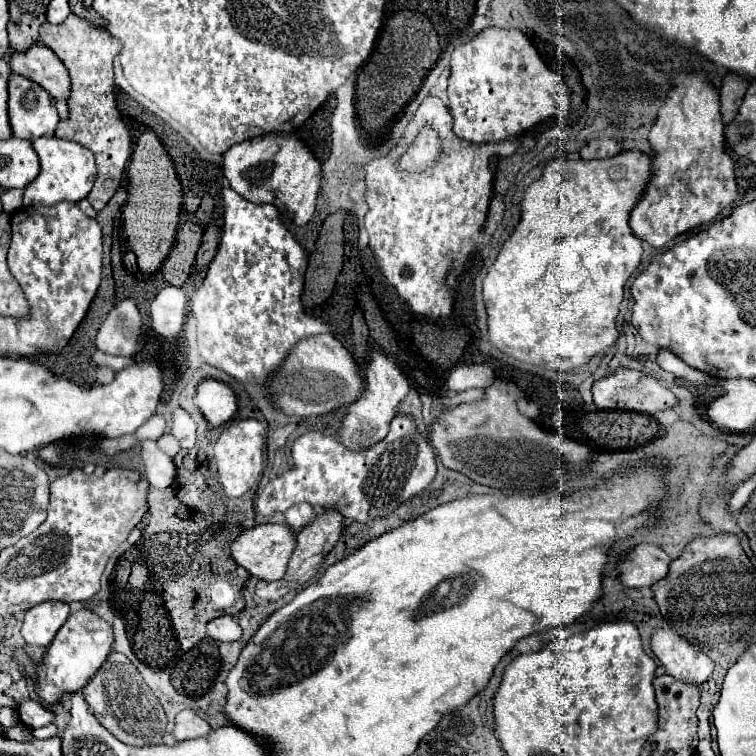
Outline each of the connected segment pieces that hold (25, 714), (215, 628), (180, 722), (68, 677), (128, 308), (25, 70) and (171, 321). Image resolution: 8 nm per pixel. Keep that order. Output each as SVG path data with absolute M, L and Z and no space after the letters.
M32 699L22 701L16 711L18 711L20 723L24 723L24 725L28 725L28 727L32 727L32 729L44 727L44 725L52 723L52 719L54 719L52 709L46 709L42 703L32 701Z
M222 615L208 623L208 635L214 641L238 641L242 635L242 629L234 617Z
M186 709L186 711L180 711L176 715L176 725L174 725L174 739L176 741L186 741L186 739L196 739L196 737L204 737L208 735L212 729L210 725L198 717L194 711Z
M80 609L72 613L56 633L54 641L46 647L44 657L36 663L34 689L38 697L48 705L56 705L62 699L62 695L80 691L90 681L90 677L102 667L110 651L112 651L112 627L90 609Z
M132 299L118 303L102 323L96 345L108 355L134 355L138 351L140 313Z
M44 43L32 45L24 53L10 53L10 69L16 75L24 75L44 87L54 99L68 99L70 79L64 63Z
M168 285L158 291L150 305L152 327L162 337L176 337L184 325L184 297L178 301L176 287Z

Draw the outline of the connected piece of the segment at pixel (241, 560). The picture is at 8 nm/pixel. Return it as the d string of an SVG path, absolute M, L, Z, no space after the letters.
M262 523L248 531L244 531L236 543L232 545L232 555L238 565L242 565L250 575L262 579L262 581L278 581L286 573L288 559L292 551L296 549L296 535L288 525L278 523Z

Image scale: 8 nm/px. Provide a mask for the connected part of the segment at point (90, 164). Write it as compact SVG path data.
M40 137L32 141L32 147L40 159L40 173L30 185L26 185L22 197L24 205L44 207L44 205L56 205L60 201L76 203L90 193L96 179L96 163L90 149L82 147L76 141L64 141L58 137Z

